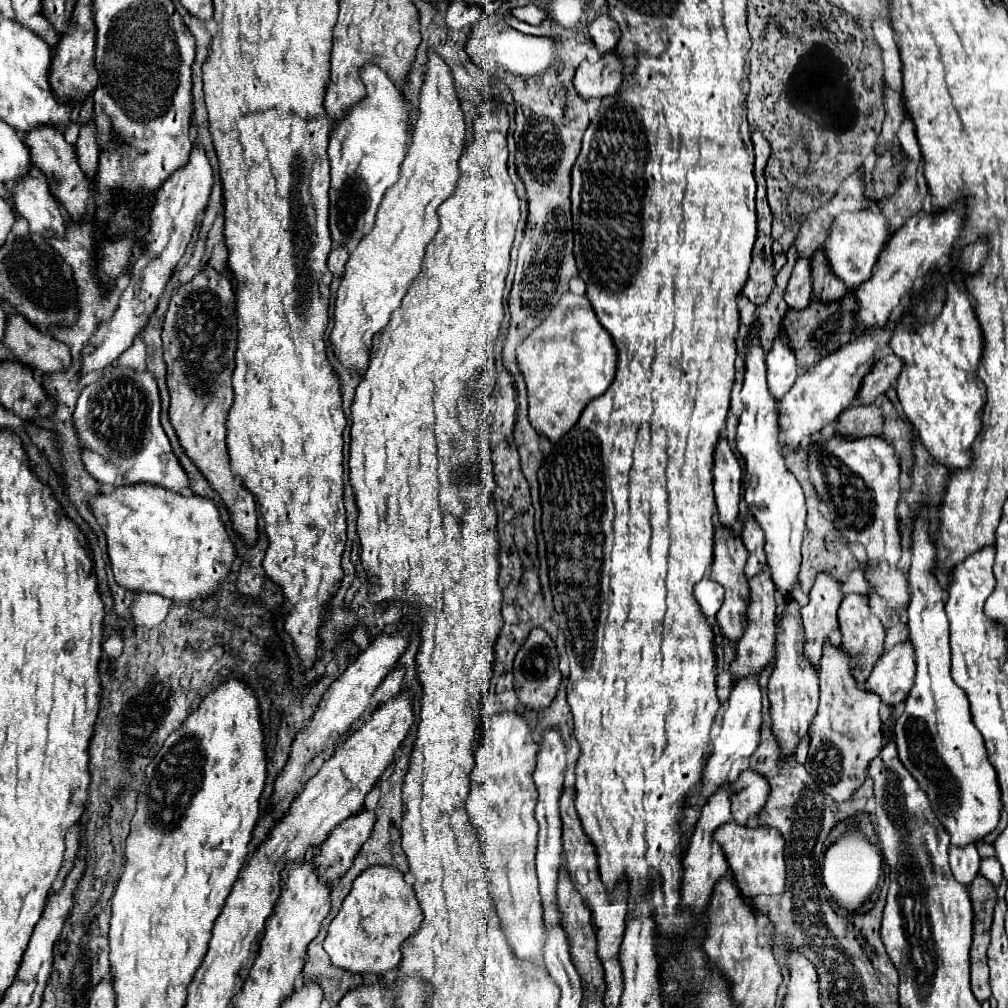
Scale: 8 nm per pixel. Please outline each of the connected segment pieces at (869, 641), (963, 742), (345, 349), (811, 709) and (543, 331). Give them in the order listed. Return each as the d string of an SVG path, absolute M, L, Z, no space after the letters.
M846 594L840 608L838 608L838 624L840 624L840 632L842 632L842 650L856 662L850 662L850 672L854 676L854 680L858 682L858 686L862 686L866 682L866 678L870 676L870 670L874 668L876 660L882 656L884 652L884 626L880 622L878 616L874 616L870 612L868 600L860 594Z
M926 508L920 510L920 518L914 528L914 544L912 544L912 568L910 568L910 642L916 654L916 678L914 686L904 702L904 712L896 720L896 746L898 756L906 770L916 778L920 788L926 792L928 800L932 802L932 810L948 830L952 838L952 846L968 846L980 842L986 834L990 834L1000 820L1002 812L1002 798L1000 786L996 780L994 766L988 760L986 746L982 742L982 734L972 724L970 706L966 694L954 684L950 676L950 644L948 644L948 618L944 612L944 588L940 586L938 578L934 576L934 560L936 548L934 542L928 538L926 526Z
M428 52L420 114L414 126L412 144L408 146L400 168L400 178L384 194L374 228L350 254L336 296L334 328L330 332L334 356L344 368L358 372L360 376L368 370L374 334L386 326L390 314L400 306L410 282L420 272L424 250L438 232L436 210L456 190L460 178L458 158L462 150L464 118L450 68L436 52Z
M788 598L784 602L782 618L780 618L780 632L776 638L778 658L774 664L774 672L768 682L768 698L770 698L770 714L772 714L772 732L780 746L780 756L790 758L796 754L796 748L802 740L808 740L810 724L818 710L818 670L810 666L810 660L802 654L804 634L802 624L798 618L800 606Z
M566 292L548 318L516 348L516 362L528 390L528 418L534 430L558 442L580 418L590 400L602 396L614 380L618 352L598 322L586 296Z

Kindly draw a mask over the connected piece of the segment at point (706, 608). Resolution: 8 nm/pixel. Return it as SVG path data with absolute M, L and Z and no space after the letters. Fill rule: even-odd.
M702 578L702 582L698 582L694 588L694 596L696 596L696 602L700 604L700 612L704 614L704 618L712 620L718 608L722 606L722 586L718 586L716 582L710 582L708 578Z

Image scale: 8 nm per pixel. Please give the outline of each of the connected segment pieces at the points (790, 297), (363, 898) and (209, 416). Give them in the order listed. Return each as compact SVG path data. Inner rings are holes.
M800 258L794 266L792 278L788 282L784 300L792 310L804 310L810 304L812 286L810 286L810 260Z
M372 866L364 870L352 884L350 894L344 898L340 912L332 920L328 928L328 936L324 940L324 950L330 956L332 966L348 970L352 974L384 974L388 970L398 968L402 960L402 944L420 928L422 910L418 906L414 888L404 882L404 874L398 870L390 870L390 866Z
M204 266L172 296L164 320L162 348L166 362L166 384L170 392L170 424L174 426L186 456L226 504L234 532L246 546L254 546L258 540L256 502L252 494L234 478L226 450L226 416L234 398L232 372L236 336L236 296L230 278L210 266ZM210 402L214 402L212 408L206 406Z

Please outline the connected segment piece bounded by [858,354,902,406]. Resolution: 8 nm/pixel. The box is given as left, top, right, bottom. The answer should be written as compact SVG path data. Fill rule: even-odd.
M894 354L876 362L860 384L860 390L858 390L860 404L868 406L868 404L876 402L876 398L880 394L884 394L896 382L898 370L902 370L902 364L898 362L898 356L894 356Z

